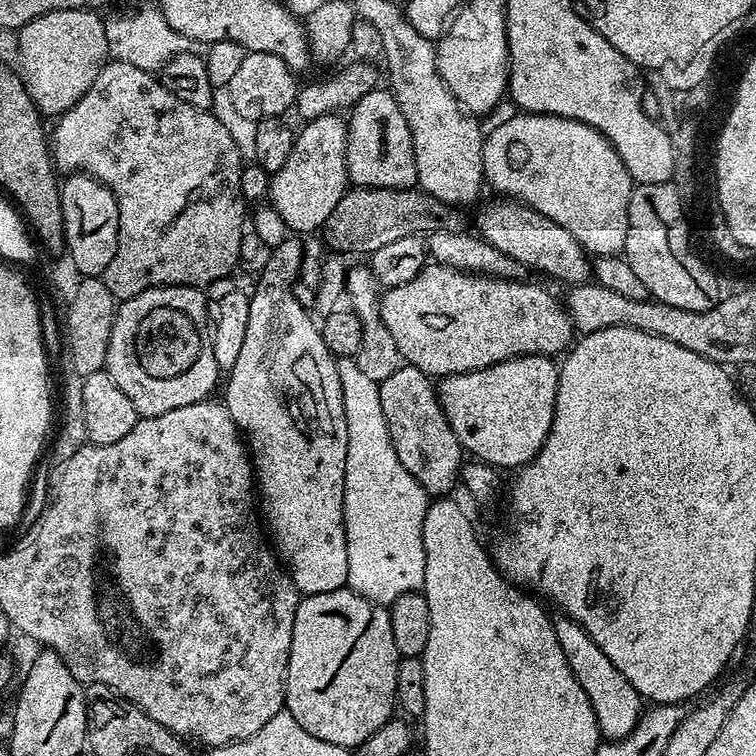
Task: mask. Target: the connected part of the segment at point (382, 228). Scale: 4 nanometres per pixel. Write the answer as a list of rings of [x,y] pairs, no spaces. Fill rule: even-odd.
[[[352,186],[334,206],[334,214],[322,229],[322,235],[328,239],[328,248],[351,254],[364,252],[371,254],[378,246],[387,246],[389,242],[398,242],[398,238],[420,236],[429,232],[446,230],[447,232],[463,232],[464,216],[459,207],[447,204],[421,191],[419,187],[411,188],[362,188]]]

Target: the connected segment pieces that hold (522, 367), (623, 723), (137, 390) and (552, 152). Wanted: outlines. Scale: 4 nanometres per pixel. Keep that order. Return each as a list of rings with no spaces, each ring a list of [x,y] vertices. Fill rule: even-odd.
[[[512,356],[473,372],[453,372],[439,381],[440,405],[469,457],[497,470],[519,470],[538,454],[550,434],[560,369],[551,356]]]
[[[560,614],[554,620],[558,634],[558,646],[562,646],[562,654],[574,670],[574,678],[578,678],[578,686],[586,690],[590,698],[590,706],[594,706],[594,718],[600,727],[600,735],[605,741],[620,740],[635,730],[642,711],[642,697],[630,686],[630,682],[622,674],[618,674],[618,666],[598,650],[598,642],[586,634],[586,630],[569,616]]]
[[[165,284],[158,288],[147,288],[142,294],[131,296],[116,309],[116,320],[112,323],[110,342],[106,350],[104,368],[118,382],[118,390],[134,402],[141,417],[161,416],[178,406],[190,406],[199,400],[207,400],[216,388],[216,379],[222,370],[214,362],[212,333],[208,319],[208,301],[199,287],[186,284]]]
[[[542,112],[516,114],[483,137],[484,177],[496,194],[538,210],[558,226],[576,234],[576,241],[593,257],[623,253],[628,229],[628,207],[634,181],[622,158],[606,137],[581,120],[546,116]]]

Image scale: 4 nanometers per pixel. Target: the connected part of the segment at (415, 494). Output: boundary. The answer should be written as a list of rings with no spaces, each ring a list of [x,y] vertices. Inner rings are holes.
[[[341,356],[337,359],[336,369],[340,375],[342,386],[342,398],[344,399],[344,413],[346,414],[346,434],[348,445],[346,446],[346,478],[344,479],[344,529],[346,530],[346,562],[348,563],[347,587],[357,592],[362,598],[366,598],[371,604],[389,606],[396,599],[407,592],[420,592],[426,578],[426,550],[424,549],[424,519],[428,513],[430,497],[420,483],[398,462],[398,450],[394,450],[394,442],[390,438],[390,426],[386,426],[386,414],[382,414],[382,398],[380,397],[380,381],[370,378],[362,371],[359,362],[351,356]]]

